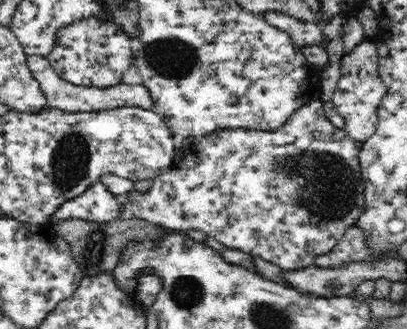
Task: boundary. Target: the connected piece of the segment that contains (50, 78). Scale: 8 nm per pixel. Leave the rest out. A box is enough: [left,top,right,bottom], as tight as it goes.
[26,54,154,113]

